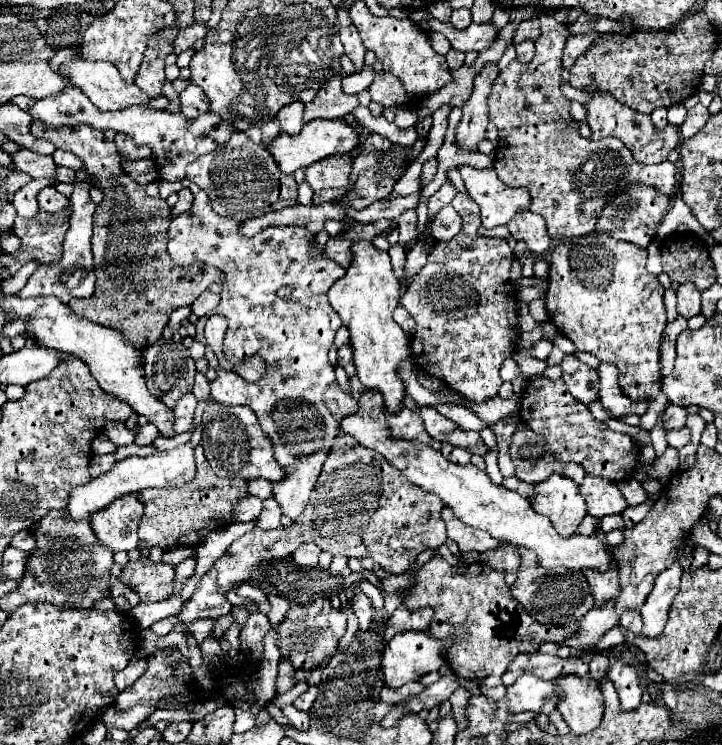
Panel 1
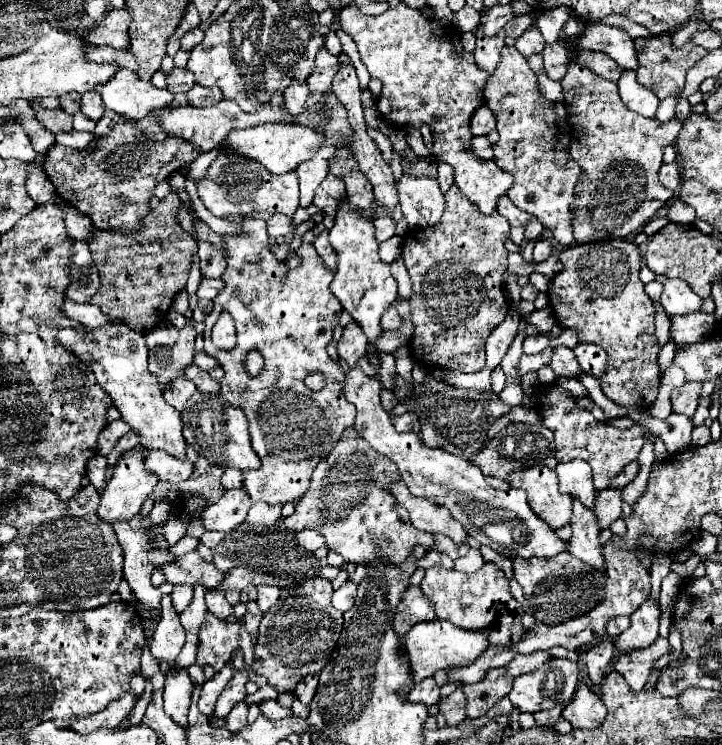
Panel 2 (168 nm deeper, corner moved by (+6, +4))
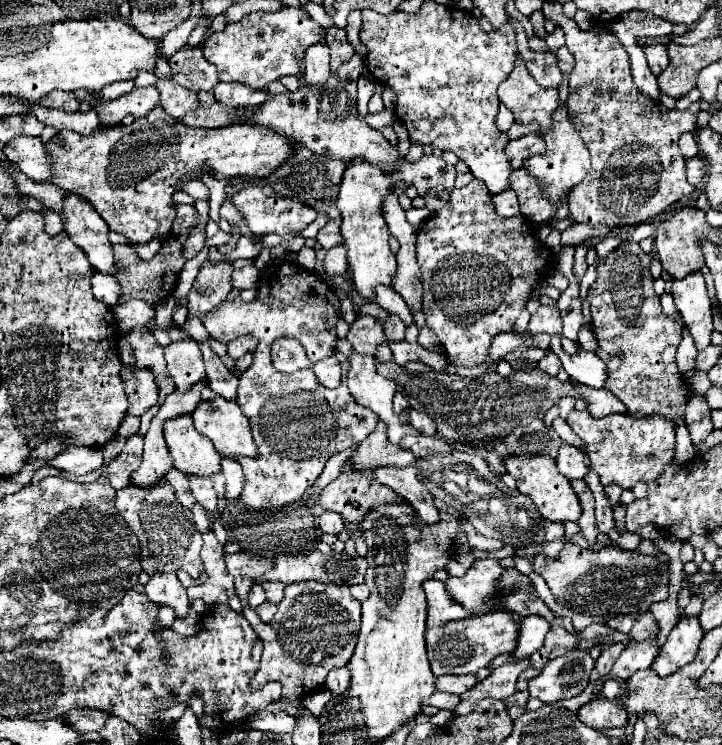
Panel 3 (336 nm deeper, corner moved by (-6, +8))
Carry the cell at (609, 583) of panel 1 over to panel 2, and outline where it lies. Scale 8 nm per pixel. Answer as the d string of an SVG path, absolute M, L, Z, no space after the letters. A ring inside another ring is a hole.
M576 503L574 511L576 511L576 517L570 519L572 539L568 543L568 551L580 561L592 565L594 569L604 571L604 557L602 557L602 547L598 541L600 527L596 519L592 517L592 511L588 511L584 505Z

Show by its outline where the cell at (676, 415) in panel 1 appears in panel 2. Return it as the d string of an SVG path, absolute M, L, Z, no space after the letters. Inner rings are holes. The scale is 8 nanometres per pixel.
M684 383L672 391L672 411L692 417L702 393L702 383Z

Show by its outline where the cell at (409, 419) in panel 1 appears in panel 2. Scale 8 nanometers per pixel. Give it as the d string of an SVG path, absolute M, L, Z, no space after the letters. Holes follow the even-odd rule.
M404 413L404 415L392 415L392 423L394 423L396 431L400 431L400 433L406 433L406 431L418 433L418 431L420 431L418 417L416 417L416 415L412 415L412 413Z

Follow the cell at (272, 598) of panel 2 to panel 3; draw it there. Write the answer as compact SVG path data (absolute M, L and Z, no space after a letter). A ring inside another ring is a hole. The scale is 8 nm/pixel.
M272 581L272 583L262 583L264 591L266 591L266 597L270 603L280 603L282 601L282 595L284 595L284 585L278 583L278 581Z

